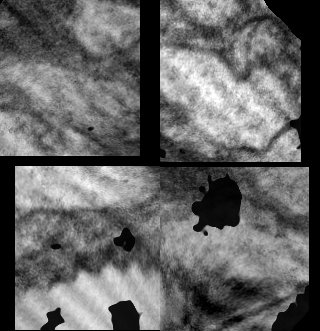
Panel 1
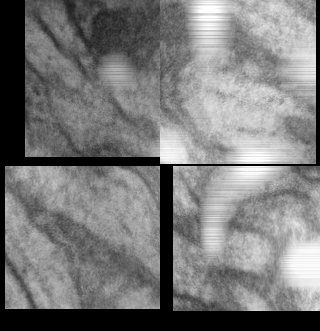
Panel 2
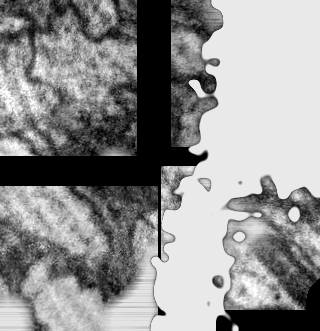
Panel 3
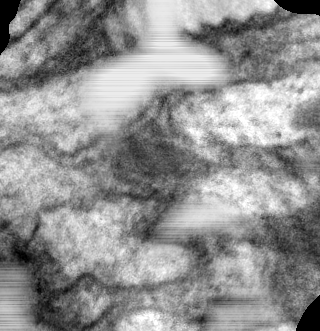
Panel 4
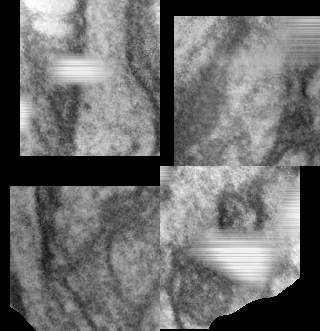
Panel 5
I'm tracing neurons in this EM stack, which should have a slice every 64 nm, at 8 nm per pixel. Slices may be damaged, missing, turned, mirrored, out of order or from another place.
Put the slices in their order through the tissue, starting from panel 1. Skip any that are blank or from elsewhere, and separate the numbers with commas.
1, 3, 4, 2, 5

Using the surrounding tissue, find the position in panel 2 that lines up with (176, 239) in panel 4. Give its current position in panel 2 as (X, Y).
(240, 276)

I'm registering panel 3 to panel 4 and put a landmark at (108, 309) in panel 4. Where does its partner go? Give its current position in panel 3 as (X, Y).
(125, 16)

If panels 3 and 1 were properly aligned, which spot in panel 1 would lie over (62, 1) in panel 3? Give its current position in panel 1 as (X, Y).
(279, 70)

